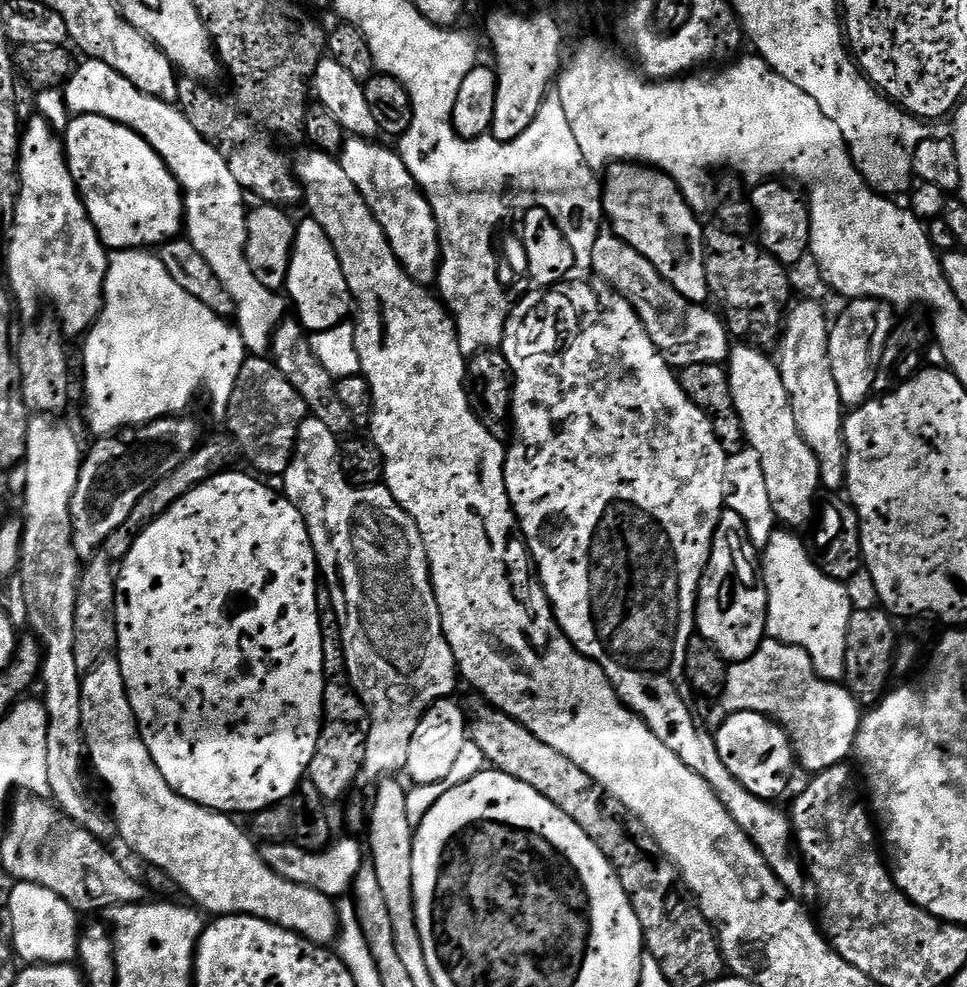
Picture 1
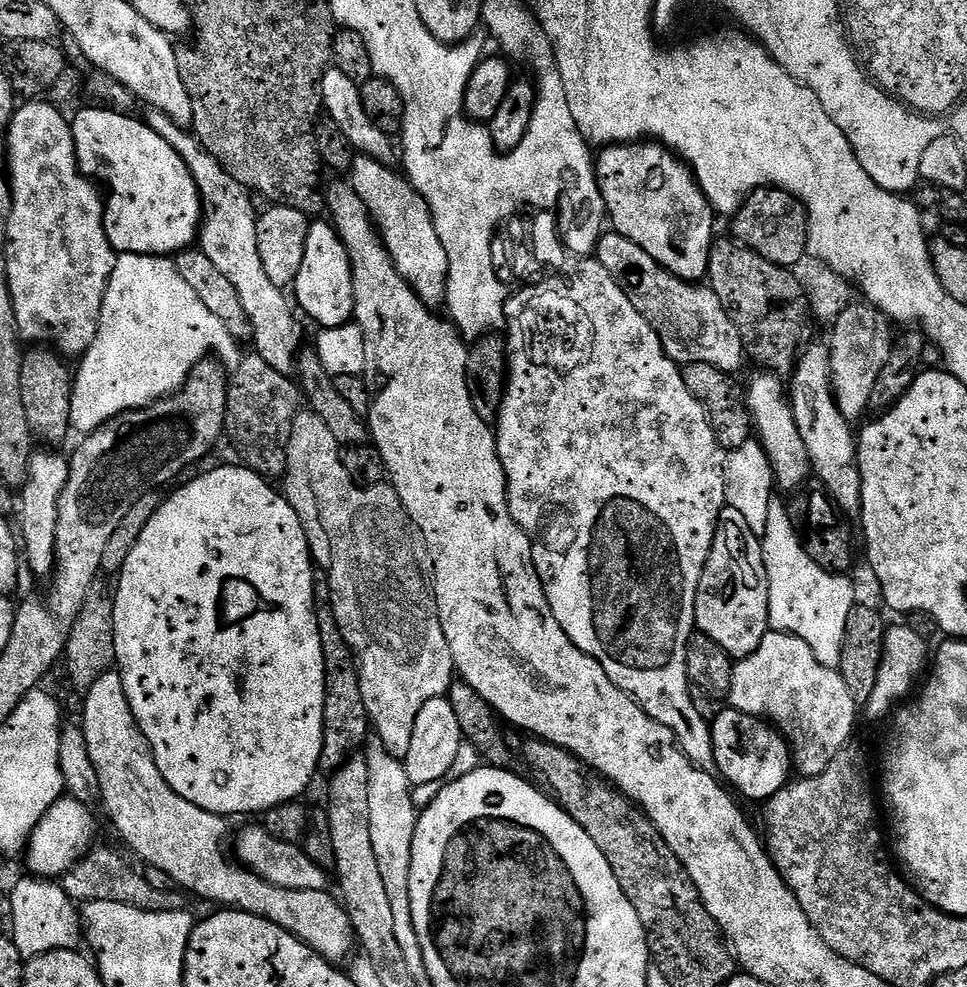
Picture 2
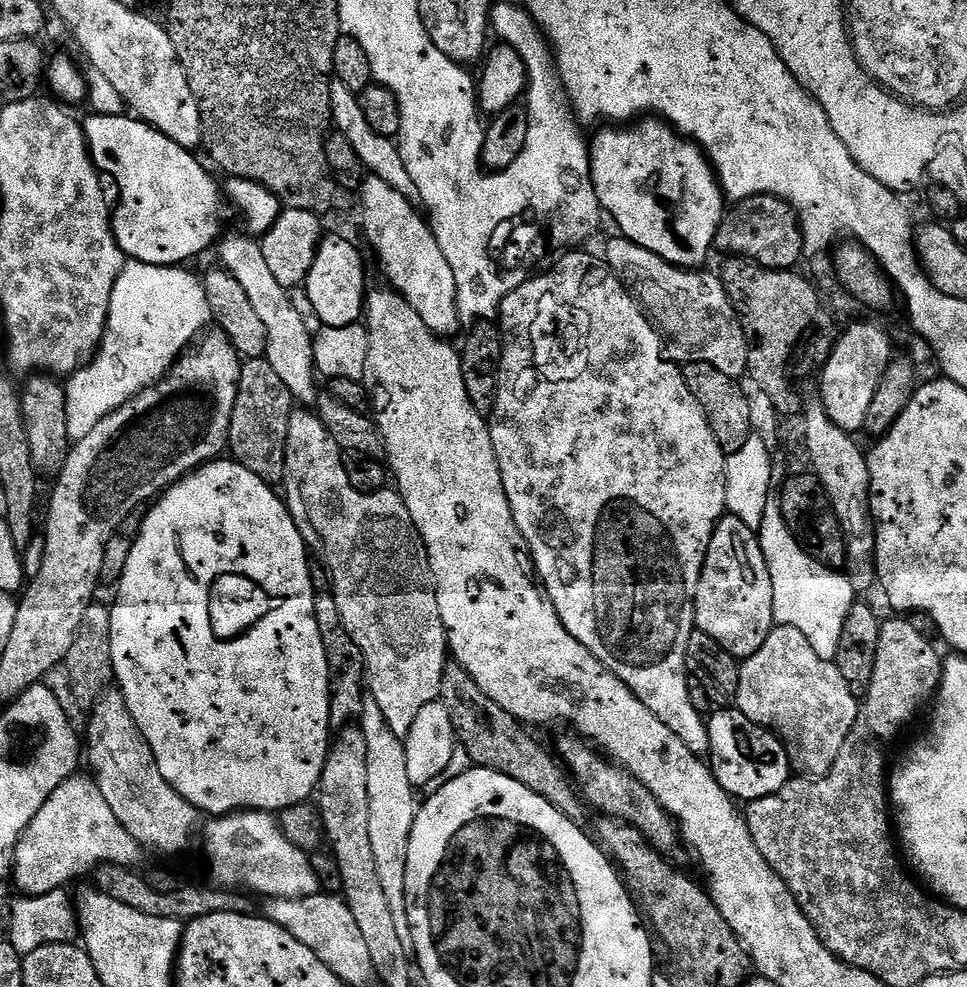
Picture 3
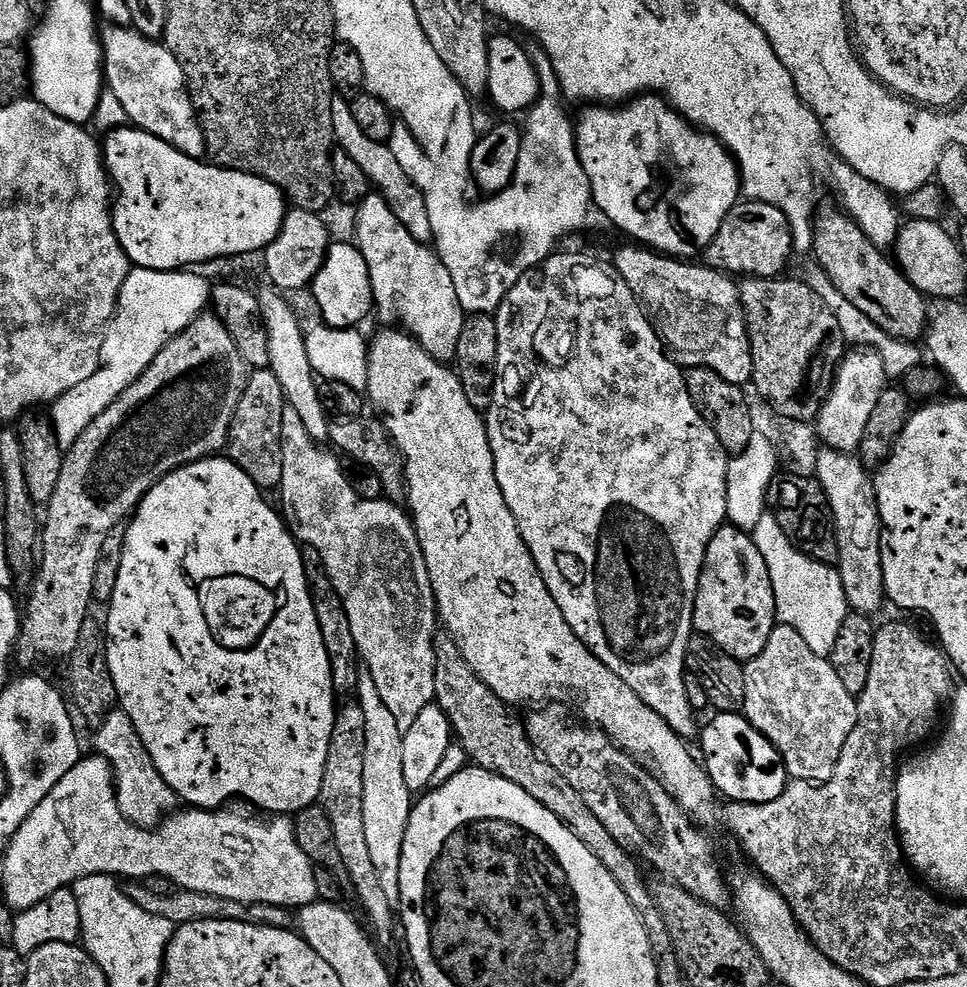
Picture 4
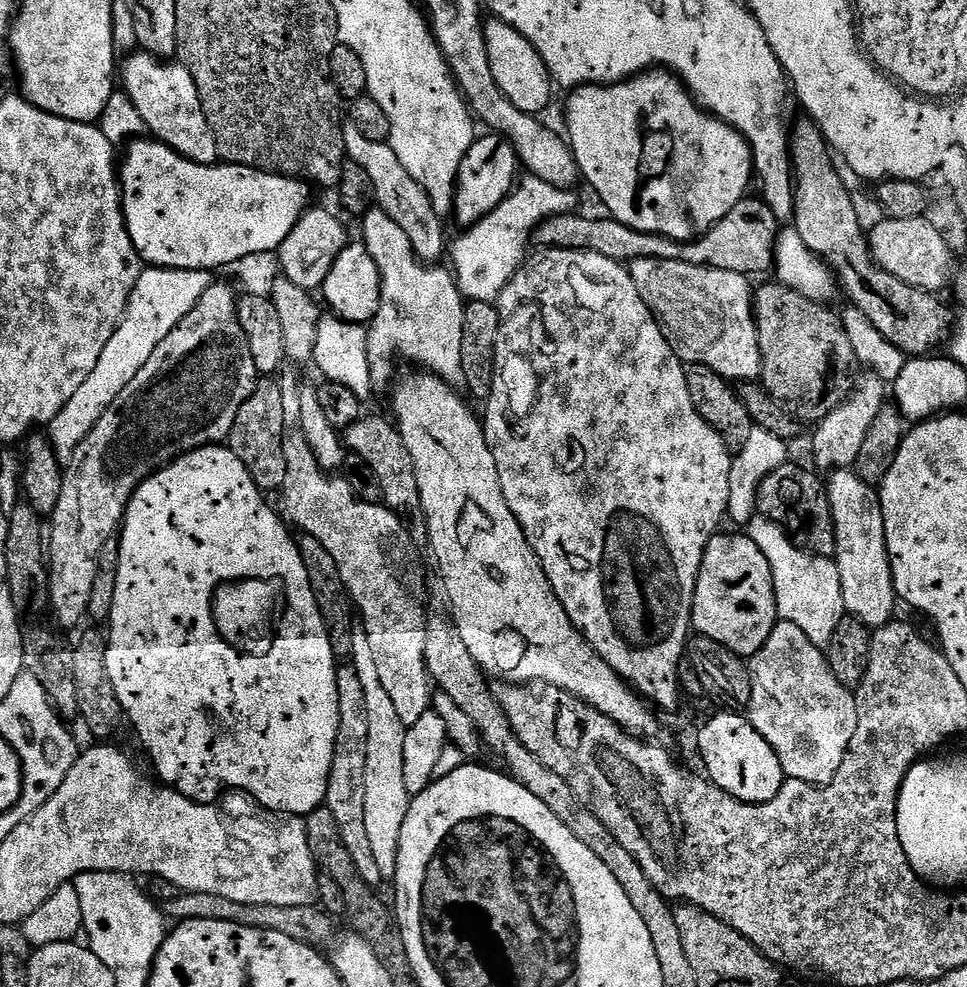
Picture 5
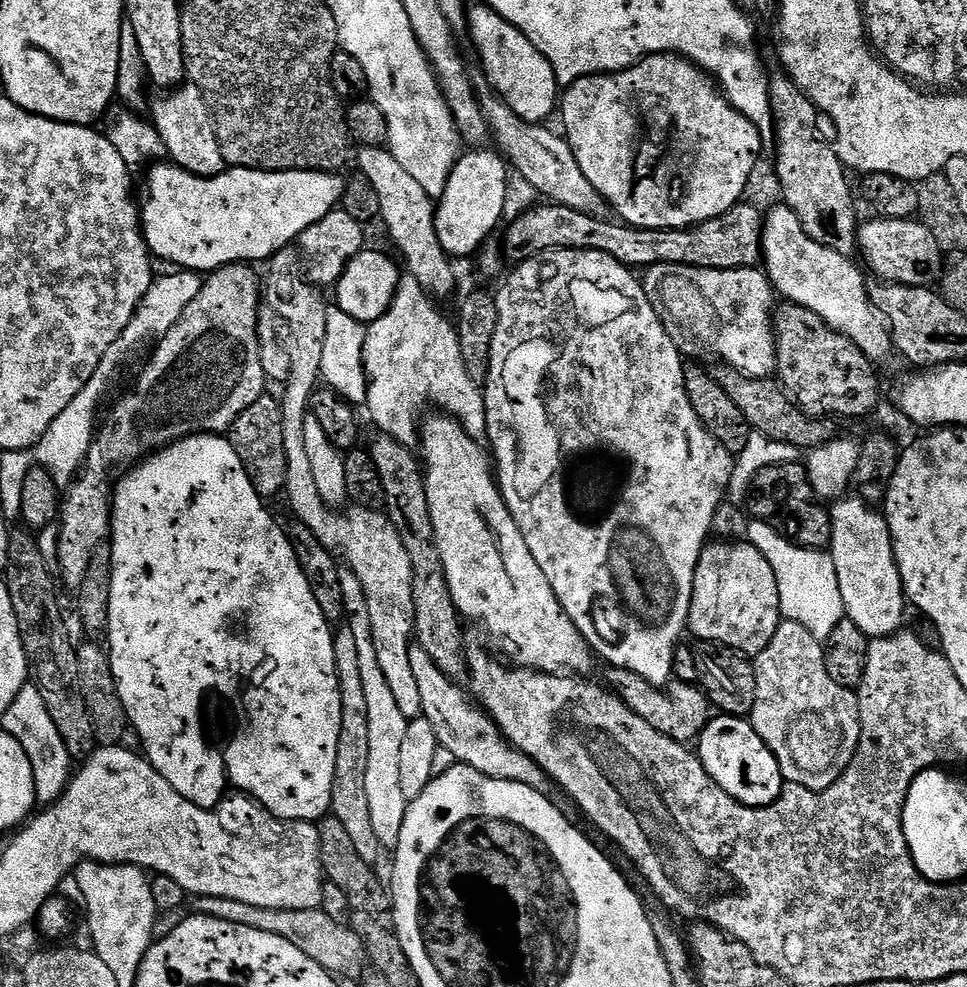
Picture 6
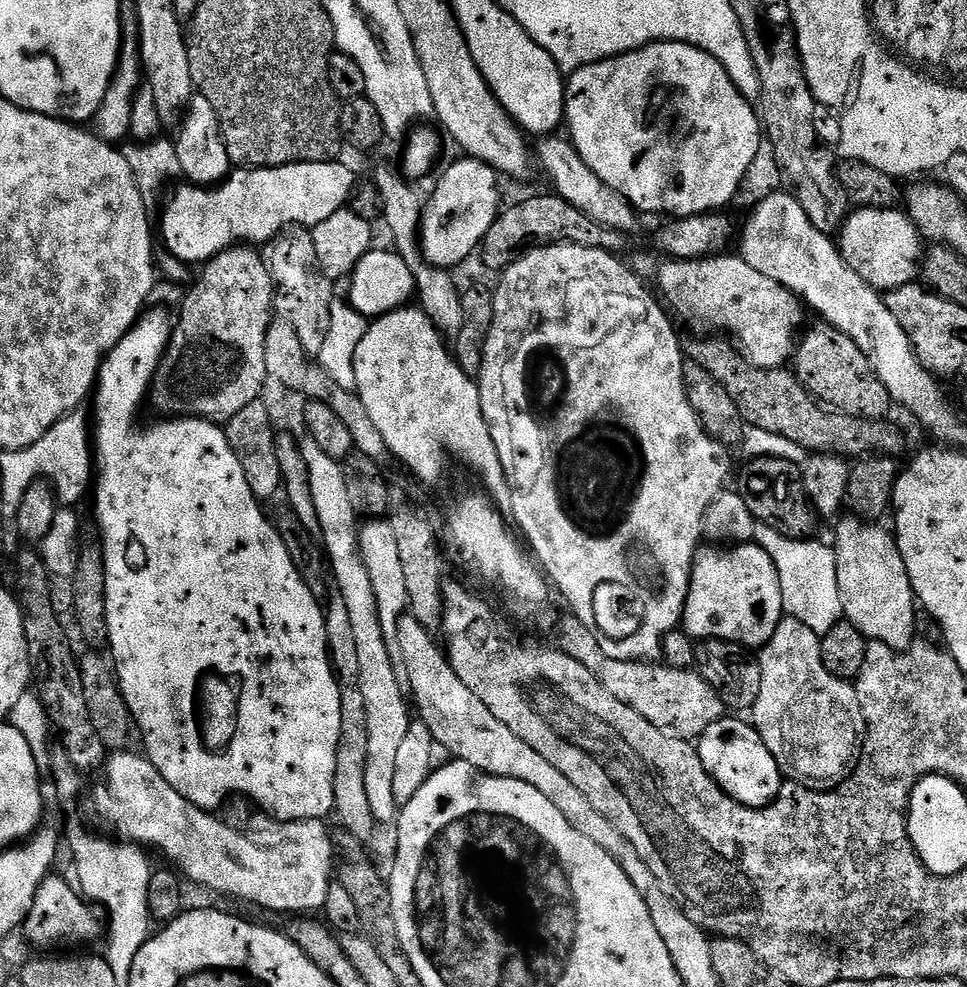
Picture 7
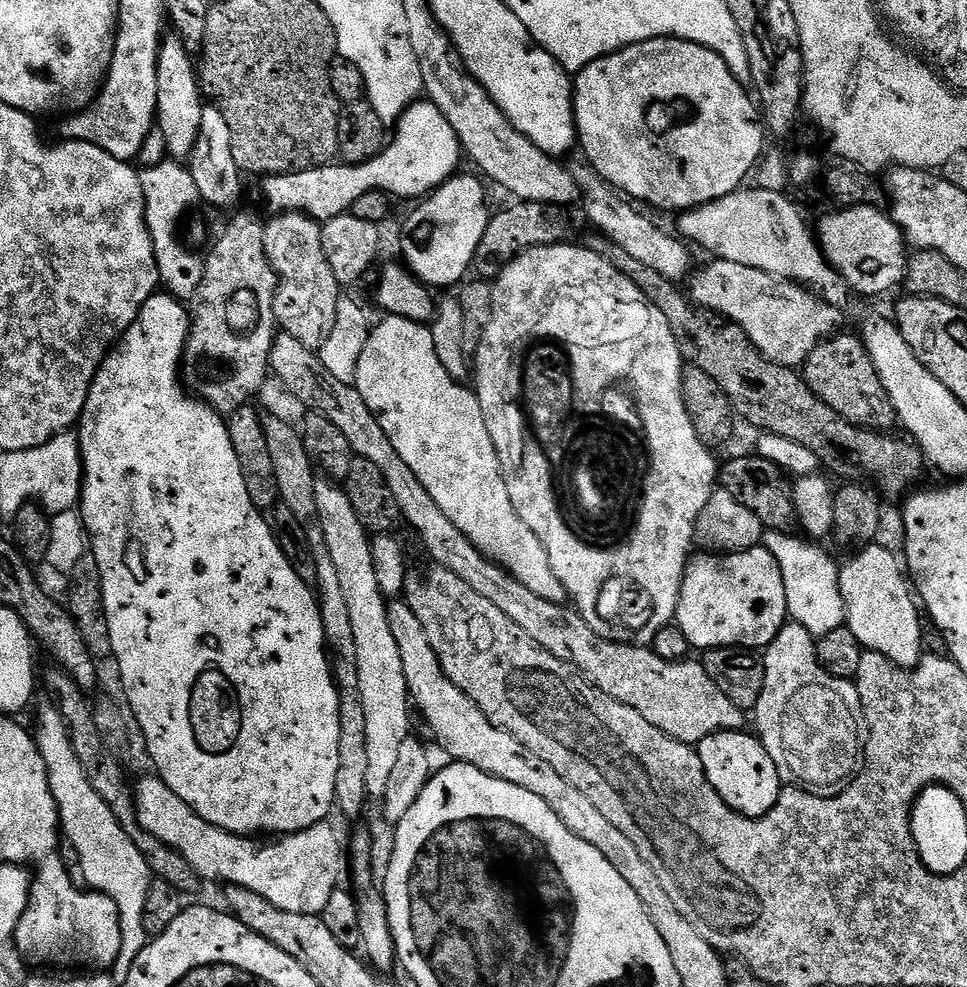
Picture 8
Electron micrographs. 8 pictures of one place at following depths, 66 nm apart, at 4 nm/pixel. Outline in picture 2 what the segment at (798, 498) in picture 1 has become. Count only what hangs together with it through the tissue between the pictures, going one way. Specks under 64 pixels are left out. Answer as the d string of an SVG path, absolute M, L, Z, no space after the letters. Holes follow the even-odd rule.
M761 371L746 384L746 399L748 412L752 415L755 435L764 452L768 455L768 461L772 467L772 479L775 487L780 488L787 494L795 493L805 487L804 479L812 472L812 463L806 454L806 442L802 442L802 434L798 434L798 426L794 422L794 414L789 397L786 395L786 388L782 385L781 377Z

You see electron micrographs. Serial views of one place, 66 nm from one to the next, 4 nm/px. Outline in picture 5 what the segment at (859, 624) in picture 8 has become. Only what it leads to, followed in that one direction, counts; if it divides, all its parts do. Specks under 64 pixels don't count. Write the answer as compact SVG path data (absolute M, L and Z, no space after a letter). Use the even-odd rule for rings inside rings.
M836 470L827 477L826 487L830 498L830 510L836 527L835 579L840 580L838 591L844 599L844 610L855 616L869 629L893 623L898 605L894 578L890 570L890 558L886 550L884 519L880 505L880 493L875 487L856 476L852 470Z

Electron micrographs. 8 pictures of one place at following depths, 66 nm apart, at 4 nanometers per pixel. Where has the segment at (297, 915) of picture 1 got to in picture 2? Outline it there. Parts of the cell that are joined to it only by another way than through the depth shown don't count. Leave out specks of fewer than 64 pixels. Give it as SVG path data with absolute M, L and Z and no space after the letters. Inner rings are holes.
M119 671L104 672L90 686L88 692L83 693L82 700L84 700L82 727L86 738L86 750L96 771L98 796L104 799L104 808L112 815L117 834L145 860L143 863L147 867L166 870L166 874L170 874L170 878L174 878L174 882L185 893L193 892L204 900L213 900L216 906L238 912L249 912L258 918L266 918L274 922L274 926L282 926L282 930L294 934L324 960L341 962L340 960L346 959L347 961L353 955L356 935L352 933L352 923L343 903L333 893L332 897L331 891L286 890L282 886L274 886L270 882L261 880L258 874L248 871L235 859L232 861L224 857L223 844L228 836L229 821L225 817L216 816L213 812L194 806L194 802L186 802L186 798L176 793L162 778L162 770L158 770L150 746L130 710L130 702L126 698L126 690L122 686Z

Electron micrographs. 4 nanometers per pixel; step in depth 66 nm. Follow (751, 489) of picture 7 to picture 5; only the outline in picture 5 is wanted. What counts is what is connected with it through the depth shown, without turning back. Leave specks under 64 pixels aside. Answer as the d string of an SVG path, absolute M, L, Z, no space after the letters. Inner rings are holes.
M789 462L766 474L766 478L762 478L758 486L756 510L767 520L780 525L799 551L832 558L836 555L834 514L830 510L830 498L825 481L819 480L815 476L817 473L812 472L803 472L795 462Z

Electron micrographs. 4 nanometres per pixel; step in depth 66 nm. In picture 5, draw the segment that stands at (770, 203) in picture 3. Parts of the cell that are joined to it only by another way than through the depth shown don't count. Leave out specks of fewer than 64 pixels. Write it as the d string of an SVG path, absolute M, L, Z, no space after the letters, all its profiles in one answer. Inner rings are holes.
M760 198L740 200L730 210L730 214L726 214L726 218L717 222L710 231L687 242L634 230L611 218L591 220L588 216L572 215L576 214L557 214L543 220L536 227L535 243L540 243L541 249L565 248L575 252L602 254L602 258L616 260L625 266L642 258L681 260L694 266L730 270L730 274L742 274L749 278L756 278L759 272L773 271L776 262L776 240L782 231L781 221L776 219L774 210L770 210L770 206Z

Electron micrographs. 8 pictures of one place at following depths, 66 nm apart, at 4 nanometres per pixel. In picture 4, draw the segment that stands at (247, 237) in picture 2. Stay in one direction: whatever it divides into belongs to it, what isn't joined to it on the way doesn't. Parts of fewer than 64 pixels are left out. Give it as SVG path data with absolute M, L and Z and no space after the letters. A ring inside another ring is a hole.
M268 288L259 289L258 295L260 308L264 311L264 326L268 330L270 342L270 370L276 375L278 382L282 382L287 407L298 410L298 415L302 417L310 438L321 442L327 441L330 412L324 399L320 397L318 377L312 371L310 358L306 354L305 329L303 327L300 329L300 320L296 317L295 310L284 301L287 299L279 291Z

